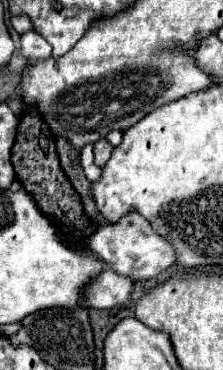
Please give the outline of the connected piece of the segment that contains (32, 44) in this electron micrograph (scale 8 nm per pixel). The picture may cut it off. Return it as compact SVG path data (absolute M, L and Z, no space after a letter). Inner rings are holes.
M29 30L21 34L21 52L27 60L39 60L51 56L51 46L43 36L39 36L35 30Z

